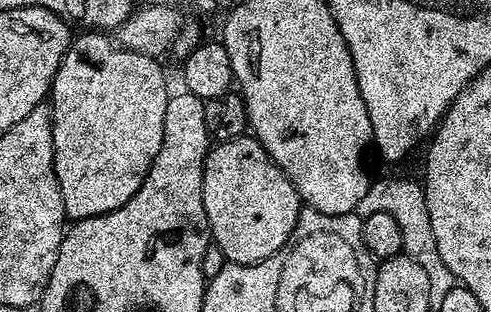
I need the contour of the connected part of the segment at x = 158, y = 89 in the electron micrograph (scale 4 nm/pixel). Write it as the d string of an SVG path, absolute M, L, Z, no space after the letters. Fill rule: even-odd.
M105 33L81 34L85 35L79 36L78 39L76 36L70 42L69 51L63 57L63 61L53 78L53 89L51 92L51 110L53 113L53 168L59 181L59 189L63 197L66 216L73 221L111 213L115 209L127 205L127 201L131 201L131 197L135 197L135 193L139 193L139 189L143 185L143 181L147 177L147 173L151 169L151 165L155 161L159 149L163 145L163 117L167 117L167 105L169 104L169 96L171 94L171 88L165 84L165 71L157 64L160 62L154 56L129 51L114 42L110 36L109 40L105 36L108 34Z

